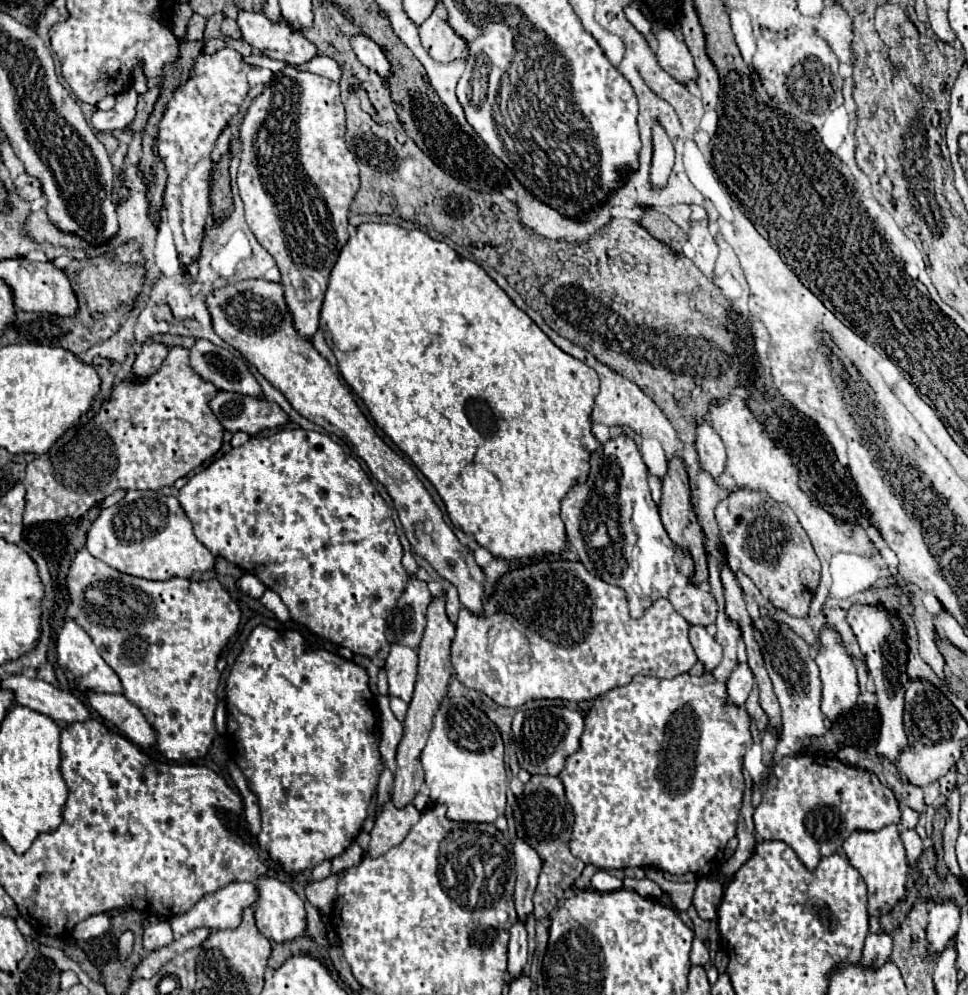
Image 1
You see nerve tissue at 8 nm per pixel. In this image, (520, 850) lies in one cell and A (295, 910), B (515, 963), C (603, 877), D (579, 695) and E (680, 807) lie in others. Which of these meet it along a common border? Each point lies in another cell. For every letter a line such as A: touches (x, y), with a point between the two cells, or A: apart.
A: apart
B: touches (521, 922)
C: apart
D: apart
E: apart

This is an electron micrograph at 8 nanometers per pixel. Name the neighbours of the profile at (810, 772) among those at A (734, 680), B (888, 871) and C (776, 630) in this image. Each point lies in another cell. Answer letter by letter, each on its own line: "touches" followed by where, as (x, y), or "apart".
A: apart
B: touches (866, 830)
C: touches (792, 755)

